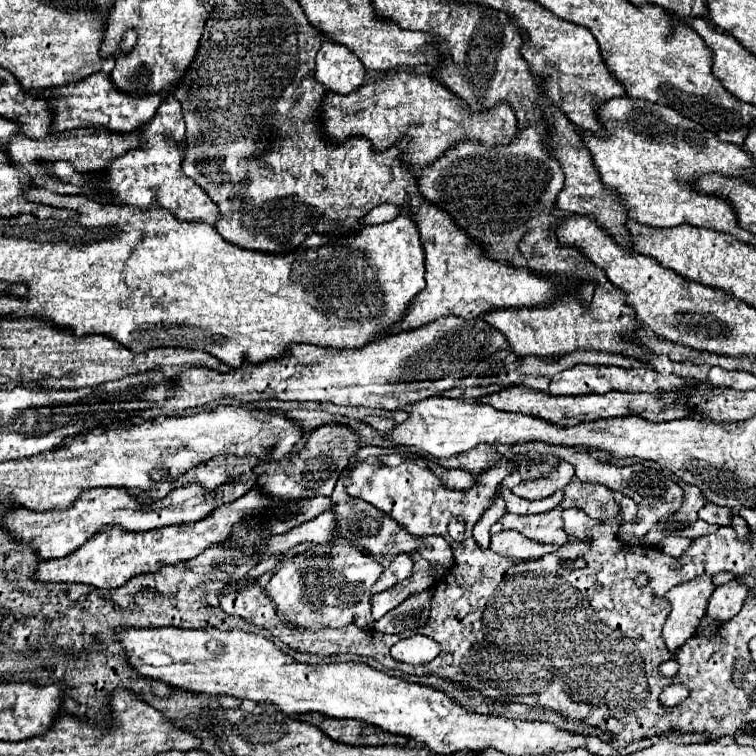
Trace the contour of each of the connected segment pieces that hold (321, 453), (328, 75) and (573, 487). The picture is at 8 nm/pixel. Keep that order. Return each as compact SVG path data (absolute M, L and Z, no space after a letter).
M323 425L311 433L305 447L297 455L287 455L279 461L269 461L257 465L257 489L277 501L297 501L309 497L329 497L333 487L341 475L341 471L349 465L349 459L359 451L359 443L355 441L355 433L345 425Z
M323 41L317 53L315 79L333 93L349 95L359 89L365 81L365 67L359 59L345 49L345 45L333 45L333 41Z
M573 479L565 487L565 497L561 501L561 507L563 509L579 507L593 519L609 519L621 511L617 501L615 501L613 491L609 491L603 485L583 483L577 479Z

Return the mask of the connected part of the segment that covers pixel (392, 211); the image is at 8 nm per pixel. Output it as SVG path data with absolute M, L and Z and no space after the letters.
M379 205L379 207L375 207L369 215L365 215L365 223L367 225L377 225L377 223L385 223L385 221L391 221L391 219L395 219L397 217L397 207L393 207L393 205Z

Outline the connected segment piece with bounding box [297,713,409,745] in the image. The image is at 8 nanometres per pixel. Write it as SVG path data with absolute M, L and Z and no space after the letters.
M305 713L297 715L297 719L311 723L319 727L323 733L327 733L331 739L347 745L405 745L409 739L393 733L385 733L379 727L361 723L357 719L333 719L321 713Z

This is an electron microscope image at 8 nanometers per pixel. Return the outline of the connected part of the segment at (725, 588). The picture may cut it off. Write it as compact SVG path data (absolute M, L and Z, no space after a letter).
M733 579L715 589L713 599L709 601L707 615L713 619L719 619L719 621L729 621L731 617L735 617L741 611L745 599L747 599L747 585Z

